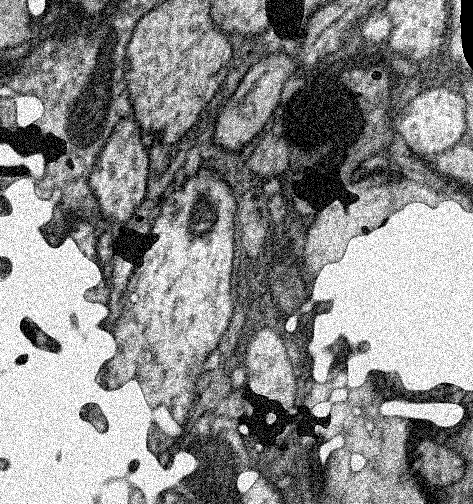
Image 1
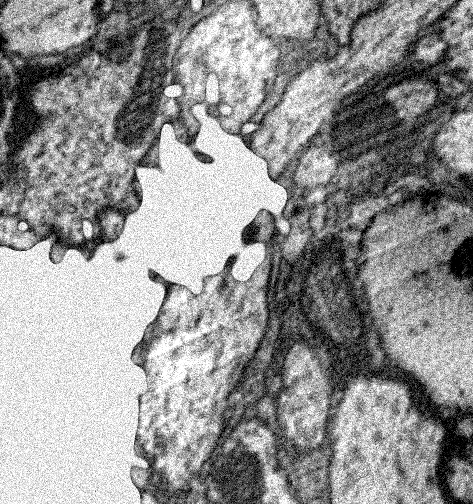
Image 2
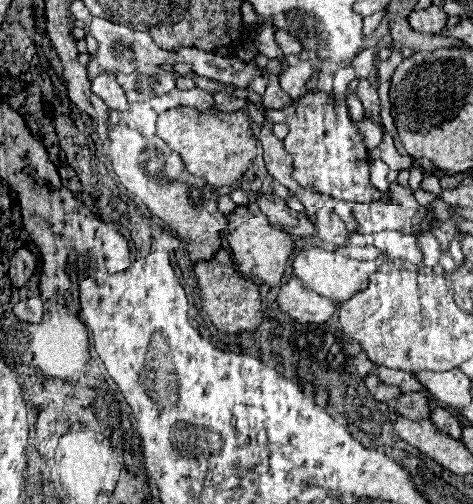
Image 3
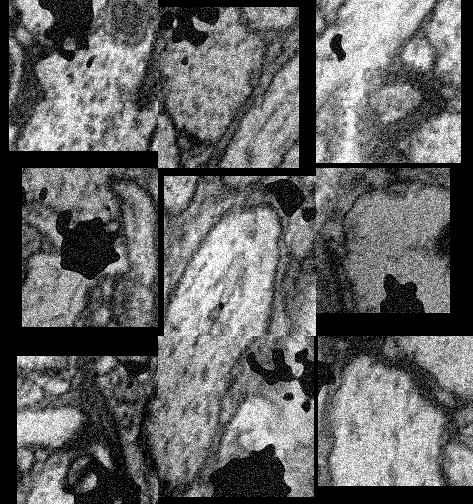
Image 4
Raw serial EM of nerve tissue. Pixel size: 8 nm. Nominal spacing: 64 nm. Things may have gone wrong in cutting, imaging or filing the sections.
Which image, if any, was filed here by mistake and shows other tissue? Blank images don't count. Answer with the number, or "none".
3

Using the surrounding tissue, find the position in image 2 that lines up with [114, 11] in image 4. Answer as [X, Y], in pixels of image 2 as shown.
[103, 37]

